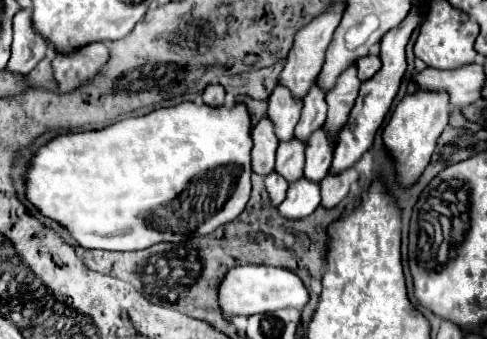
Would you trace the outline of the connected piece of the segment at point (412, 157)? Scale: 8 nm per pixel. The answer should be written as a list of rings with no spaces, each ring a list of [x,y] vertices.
[[[418,89],[400,99],[388,125],[384,127],[382,139],[390,155],[396,161],[396,171],[398,171],[402,185],[412,185],[422,175],[422,171],[426,169],[434,153],[436,139],[448,127],[448,119],[450,119],[450,95],[448,93],[434,93],[428,89]]]

